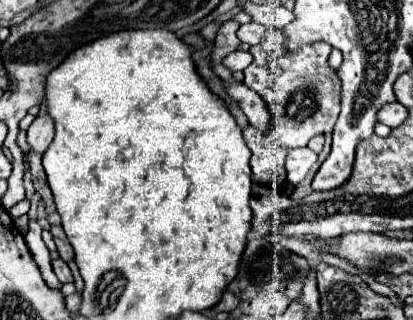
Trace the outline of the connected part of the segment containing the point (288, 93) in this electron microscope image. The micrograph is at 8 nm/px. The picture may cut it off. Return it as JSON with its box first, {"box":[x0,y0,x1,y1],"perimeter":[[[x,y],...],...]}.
{"box":[244,28,340,196],"perimeter":[[[268,28],[266,38],[258,46],[250,48],[254,62],[244,70],[244,84],[264,98],[274,118],[270,134],[262,134],[252,126],[244,130],[244,140],[252,150],[250,166],[254,196],[266,196],[284,190],[284,156],[288,148],[306,146],[310,138],[332,132],[340,114],[340,76],[328,64],[330,50],[332,48],[328,44],[316,42],[292,52],[290,48],[284,48],[284,32],[276,28]]]}

